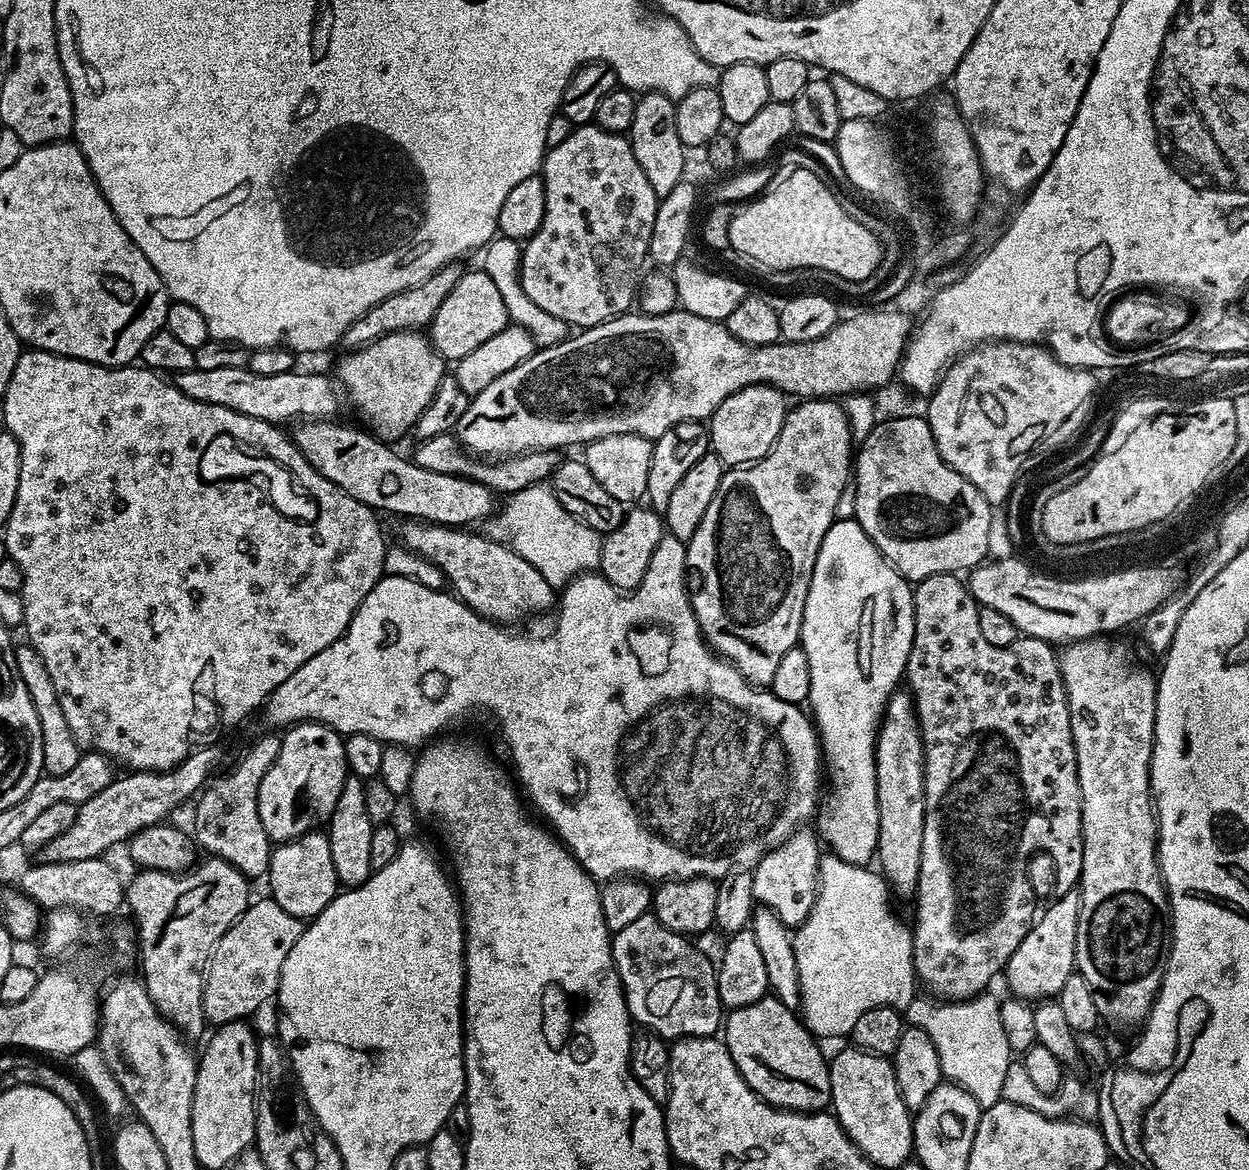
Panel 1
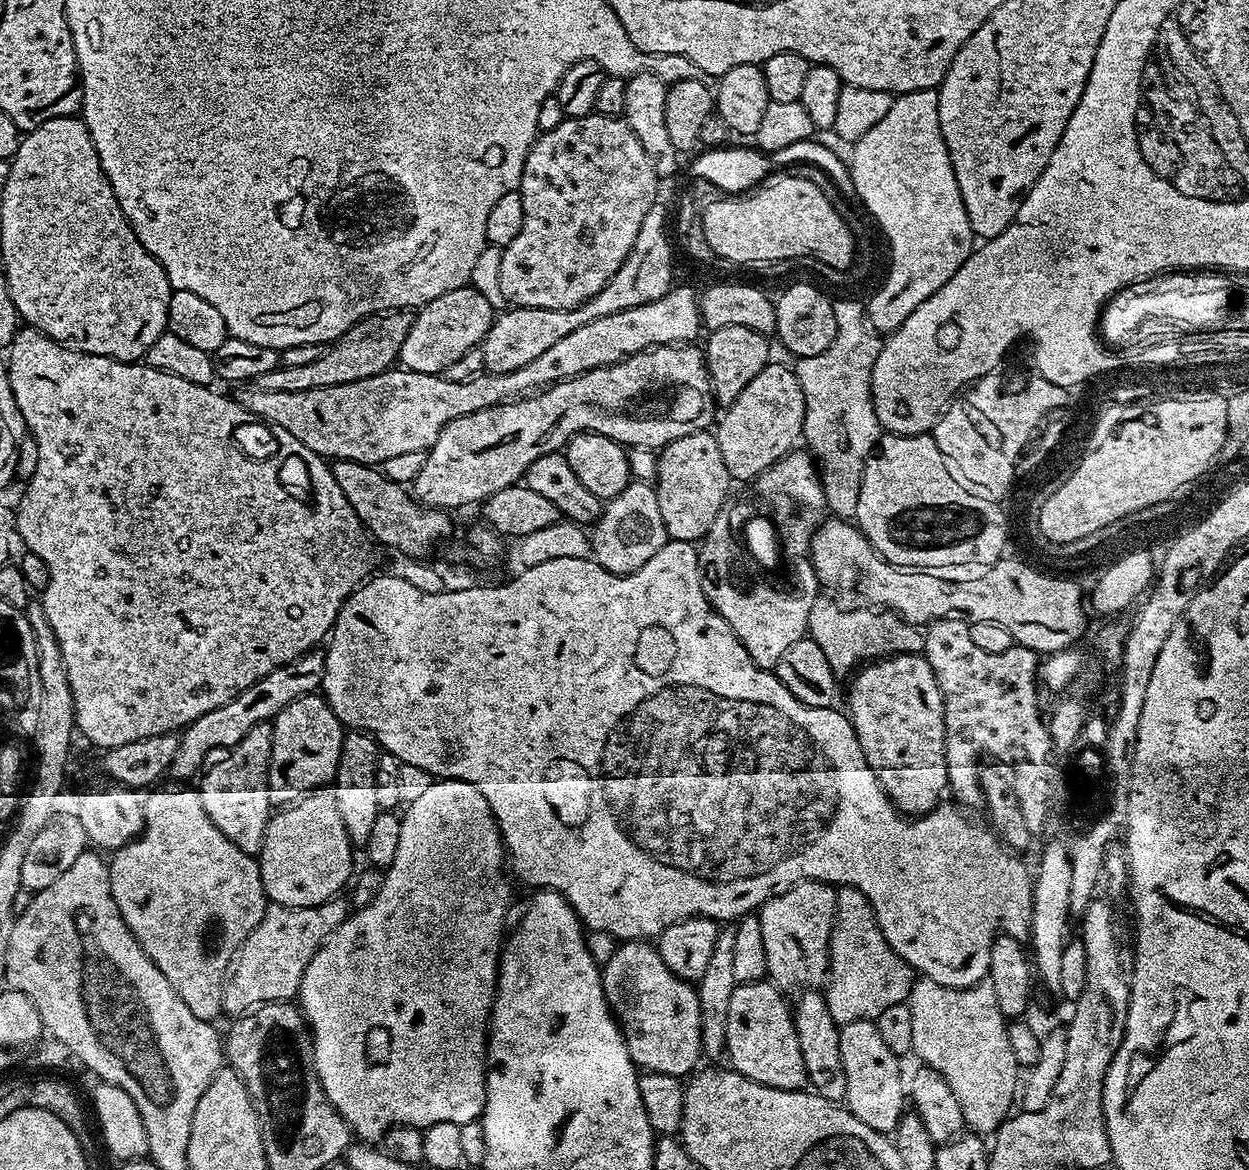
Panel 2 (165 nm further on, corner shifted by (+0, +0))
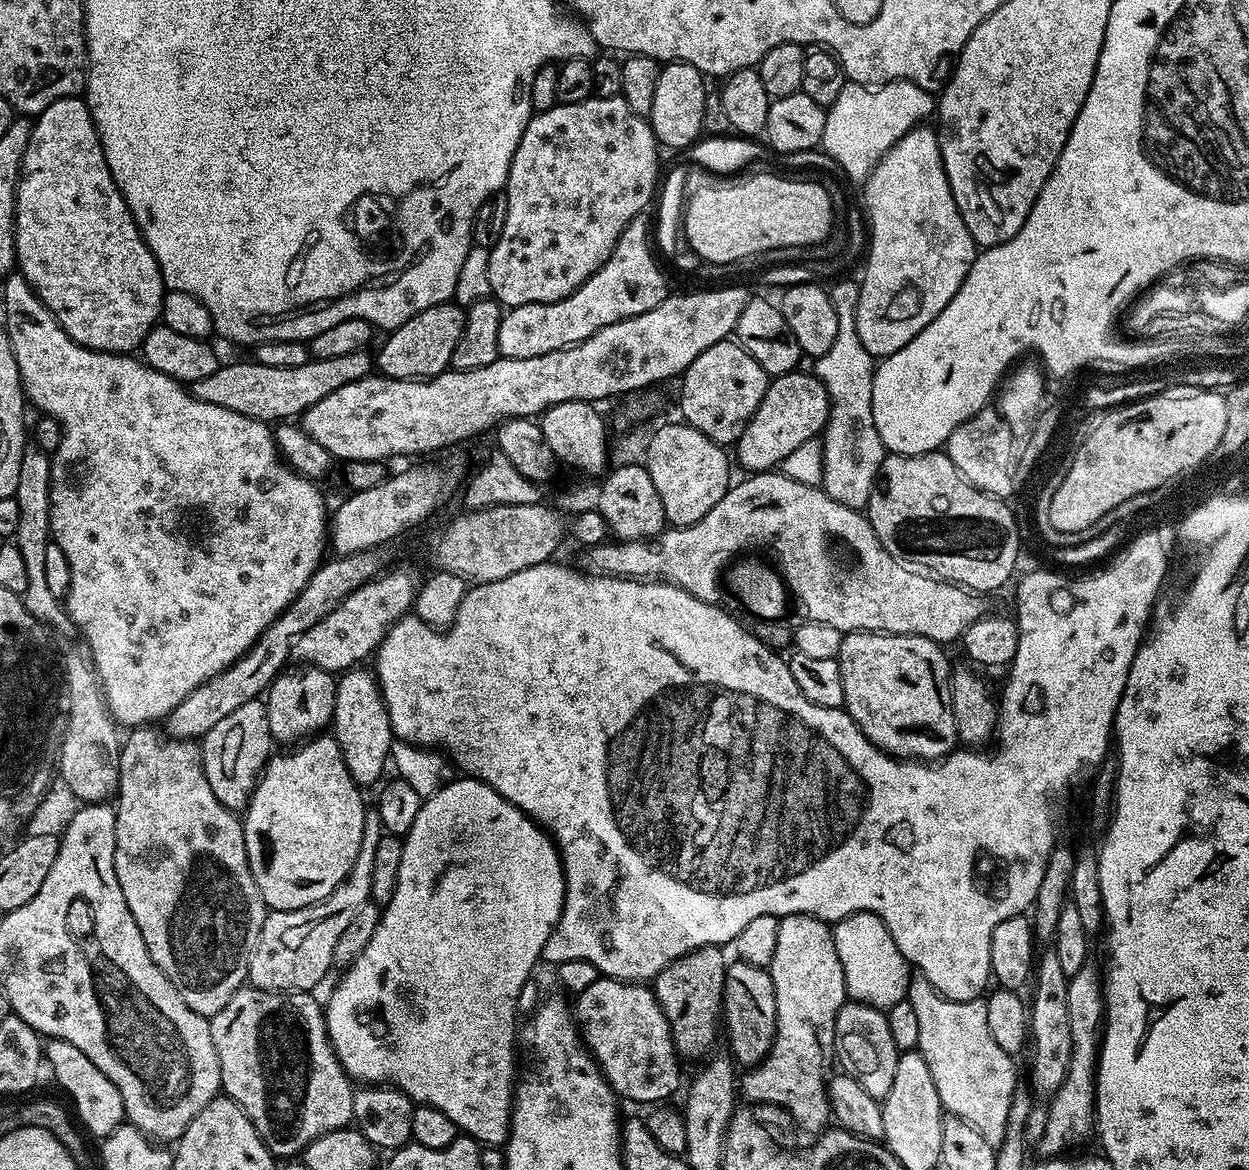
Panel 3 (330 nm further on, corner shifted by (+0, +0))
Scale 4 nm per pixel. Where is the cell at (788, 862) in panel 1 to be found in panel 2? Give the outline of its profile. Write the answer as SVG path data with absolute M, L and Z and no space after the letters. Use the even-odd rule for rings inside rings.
M803 880L760 905L762 946L766 946L766 966L771 983L781 990L819 989L828 970L828 945L836 922L837 889L817 880Z

